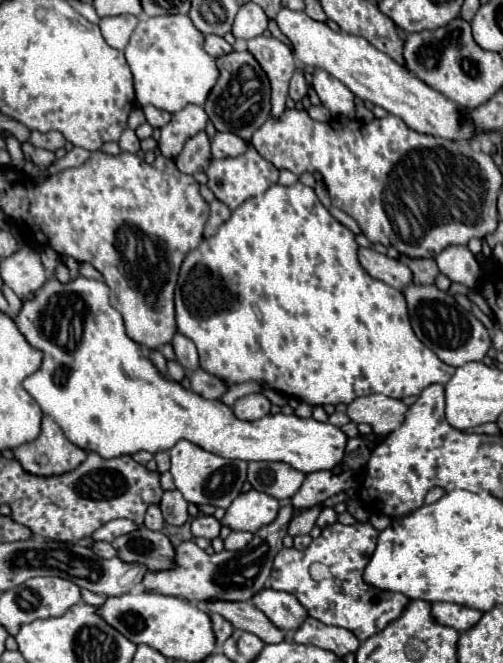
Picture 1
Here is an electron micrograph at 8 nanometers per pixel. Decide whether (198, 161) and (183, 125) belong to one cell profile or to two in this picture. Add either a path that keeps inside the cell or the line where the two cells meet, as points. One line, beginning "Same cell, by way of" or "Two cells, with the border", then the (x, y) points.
Two cells, with the border (174, 160), (183, 150), (183, 145), (185, 145), (187, 139), (205, 130)

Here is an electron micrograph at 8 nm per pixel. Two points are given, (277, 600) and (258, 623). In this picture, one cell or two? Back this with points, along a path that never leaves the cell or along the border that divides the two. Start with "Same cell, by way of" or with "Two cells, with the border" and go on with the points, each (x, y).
Two cells, with the border (251, 600), (253, 605), (259, 611), (262, 611), (275, 627), (278, 627), (287, 635)

